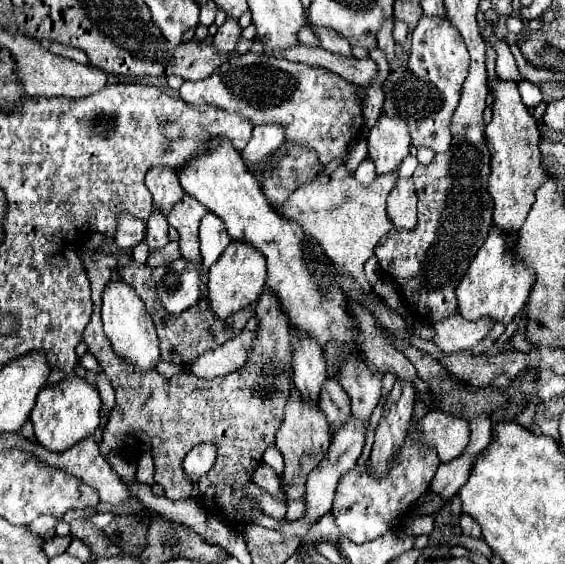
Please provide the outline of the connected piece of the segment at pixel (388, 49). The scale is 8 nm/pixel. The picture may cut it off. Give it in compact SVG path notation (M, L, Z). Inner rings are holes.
M386 19L378 31L378 45L380 49L386 53L388 61L394 57L394 41L392 41L392 27L394 27L394 19Z

